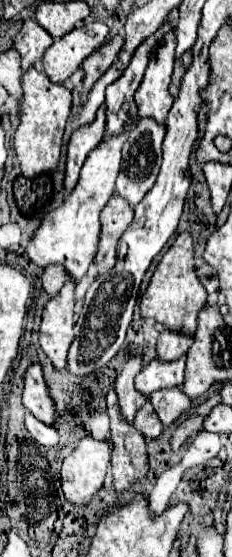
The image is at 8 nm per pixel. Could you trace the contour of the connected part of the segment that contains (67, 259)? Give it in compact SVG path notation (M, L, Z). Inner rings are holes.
M129 116L121 134L107 136L87 156L81 168L81 178L77 186L73 188L73 192L65 198L65 202L57 210L51 210L49 214L45 214L39 230L35 232L35 238L29 242L25 252L31 258L31 262L35 262L41 268L49 264L63 264L67 274L77 282L85 276L89 264L93 262L93 256L97 254L97 244L101 236L99 214L115 192L115 178L119 174L119 164L121 164L121 148L125 140L129 138L129 132L135 128L135 124L137 124L137 118Z

